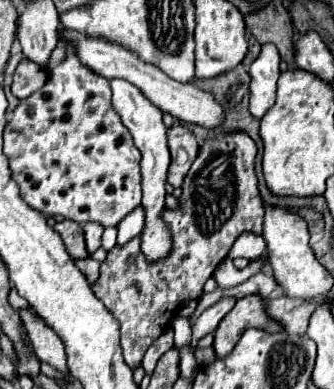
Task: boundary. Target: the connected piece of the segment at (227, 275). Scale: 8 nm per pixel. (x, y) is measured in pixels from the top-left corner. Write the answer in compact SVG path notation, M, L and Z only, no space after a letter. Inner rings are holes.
M227 256L219 264L219 267L215 269L213 277L215 277L215 281L217 281L217 287L227 289L227 287L231 287L231 285L235 285L235 283L241 283L241 281L249 279L249 275L255 275L255 273L259 273L259 271L261 271L261 269L259 269L257 261L251 261L243 271L239 271L239 269L235 269L233 260Z

